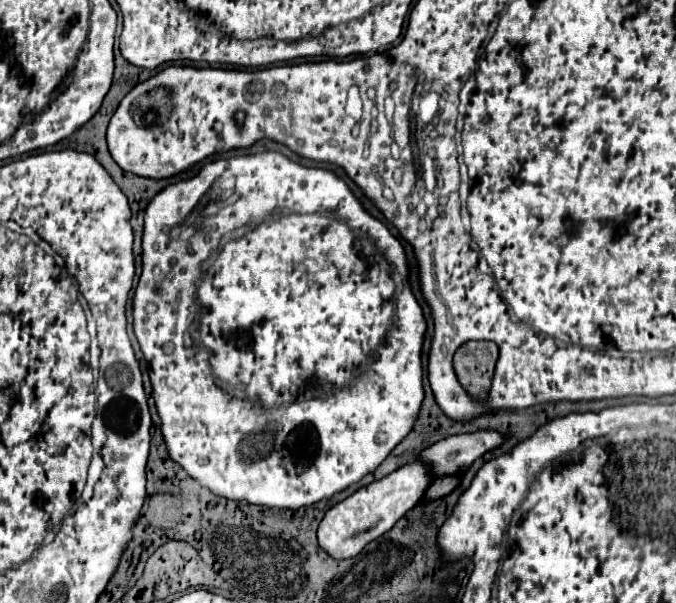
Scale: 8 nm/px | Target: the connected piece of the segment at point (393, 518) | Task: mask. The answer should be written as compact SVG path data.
M413 461L409 465L403 465L401 469L389 473L387 477L361 487L353 495L349 495L345 501L331 507L323 521L319 523L317 537L323 551L327 551L333 559L351 559L363 551L363 547L383 533L387 529L393 529L393 525L417 503L421 501L425 489L429 487L431 477L427 467L421 461Z

